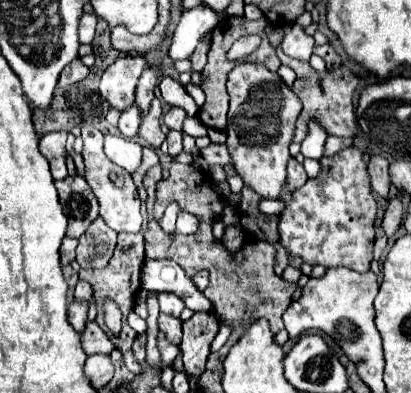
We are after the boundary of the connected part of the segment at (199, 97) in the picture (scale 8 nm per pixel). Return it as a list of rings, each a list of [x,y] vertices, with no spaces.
[[[189,80],[189,82],[185,84],[185,90],[187,90],[187,94],[197,102],[197,106],[201,108],[203,102],[205,102],[205,94],[203,94],[203,90],[201,90],[193,80]]]

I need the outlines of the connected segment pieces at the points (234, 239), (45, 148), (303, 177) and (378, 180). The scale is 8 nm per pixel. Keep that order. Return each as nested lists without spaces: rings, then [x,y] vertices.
[[[227,226],[221,244],[229,250],[229,252],[239,252],[245,244],[245,230],[241,226]]]
[[[49,132],[39,140],[39,150],[49,160],[51,174],[55,180],[63,180],[67,176],[65,142],[67,142],[67,132]]]
[[[289,158],[289,166],[287,166],[287,182],[285,182],[285,192],[293,192],[297,188],[301,188],[307,182],[307,174],[303,170],[303,166],[295,160]]]
[[[373,156],[369,162],[369,176],[371,186],[381,198],[389,198],[391,194],[391,180],[389,180],[389,162],[383,156]]]

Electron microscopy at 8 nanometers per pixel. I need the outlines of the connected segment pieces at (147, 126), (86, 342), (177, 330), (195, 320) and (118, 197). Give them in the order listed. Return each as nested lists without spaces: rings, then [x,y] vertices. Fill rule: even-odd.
[[[154,98],[149,110],[149,116],[141,122],[139,136],[153,148],[159,148],[165,140],[165,134],[161,130],[161,114],[163,114],[162,105],[158,98]]]
[[[87,322],[85,330],[81,332],[81,344],[85,352],[91,354],[109,354],[113,350],[113,342],[107,332],[99,328],[97,322]]]
[[[159,314],[159,328],[165,332],[167,340],[173,344],[179,344],[181,340],[181,320],[177,320],[175,316],[169,314]]]
[[[195,312],[187,322],[183,322],[183,340],[179,348],[185,368],[191,368],[191,376],[201,376],[205,372],[209,346],[217,332],[219,322],[211,312]]]
[[[83,126],[83,164],[85,164],[85,178],[95,198],[99,202],[99,216],[111,226],[115,232],[139,232],[141,230],[141,212],[139,212],[139,196],[133,184],[133,178],[127,170],[119,168],[111,162],[103,152],[103,134],[95,126]]]

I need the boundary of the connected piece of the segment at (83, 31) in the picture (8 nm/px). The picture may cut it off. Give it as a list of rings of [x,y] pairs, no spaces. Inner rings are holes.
[[[83,14],[79,18],[79,38],[81,38],[81,42],[93,42],[95,26],[97,26],[97,18],[93,14]]]

